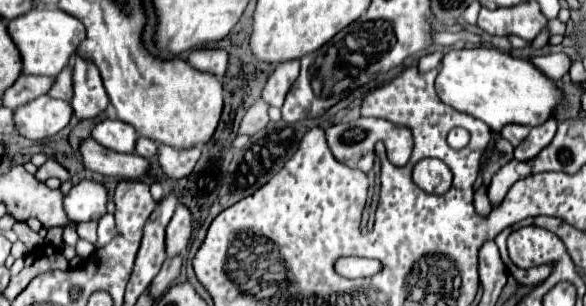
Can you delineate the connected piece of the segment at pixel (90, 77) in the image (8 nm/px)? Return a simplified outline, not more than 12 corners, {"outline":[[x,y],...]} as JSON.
{"outline":[[80,54],[72,66],[74,114],[108,108],[96,64]]}

